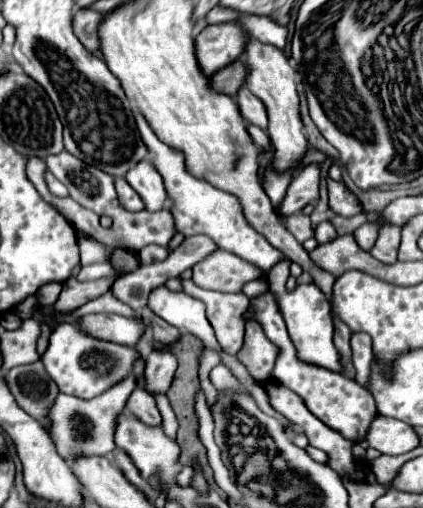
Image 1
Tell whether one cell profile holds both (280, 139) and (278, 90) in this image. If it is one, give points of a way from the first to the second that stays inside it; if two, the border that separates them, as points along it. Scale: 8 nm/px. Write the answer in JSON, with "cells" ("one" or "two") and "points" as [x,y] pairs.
{"cells":"one","points":[[280,114]]}

